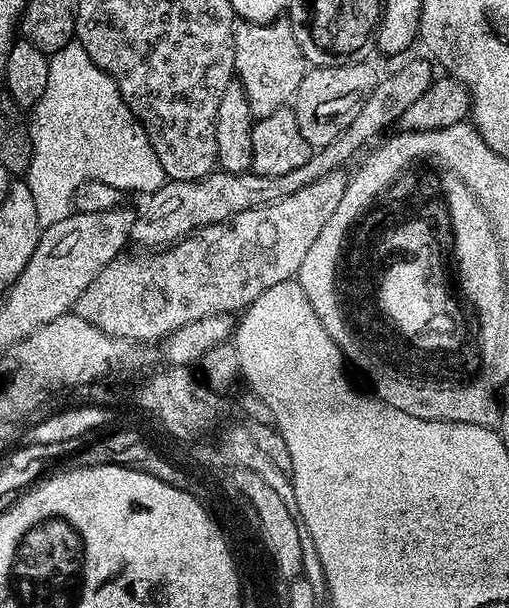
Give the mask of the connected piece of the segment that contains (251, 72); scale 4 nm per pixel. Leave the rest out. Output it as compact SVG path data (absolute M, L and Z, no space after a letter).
M289 20L269 21L267 25L257 25L242 21L234 26L234 72L236 79L244 87L248 97L248 107L255 119L266 117L270 110L293 102L294 93L300 87L308 68L306 56L296 43Z

